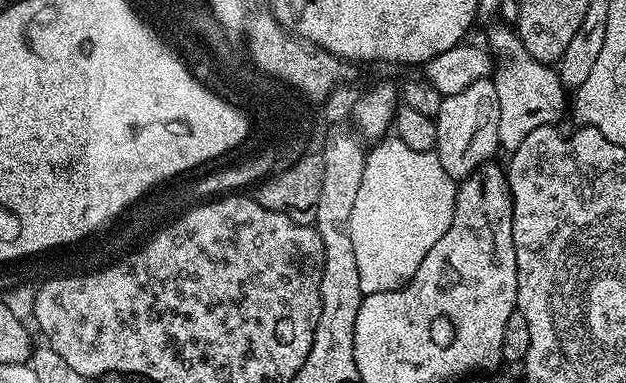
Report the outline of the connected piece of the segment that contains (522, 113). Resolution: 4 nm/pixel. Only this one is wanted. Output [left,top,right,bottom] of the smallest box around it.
[488,25,567,152]

